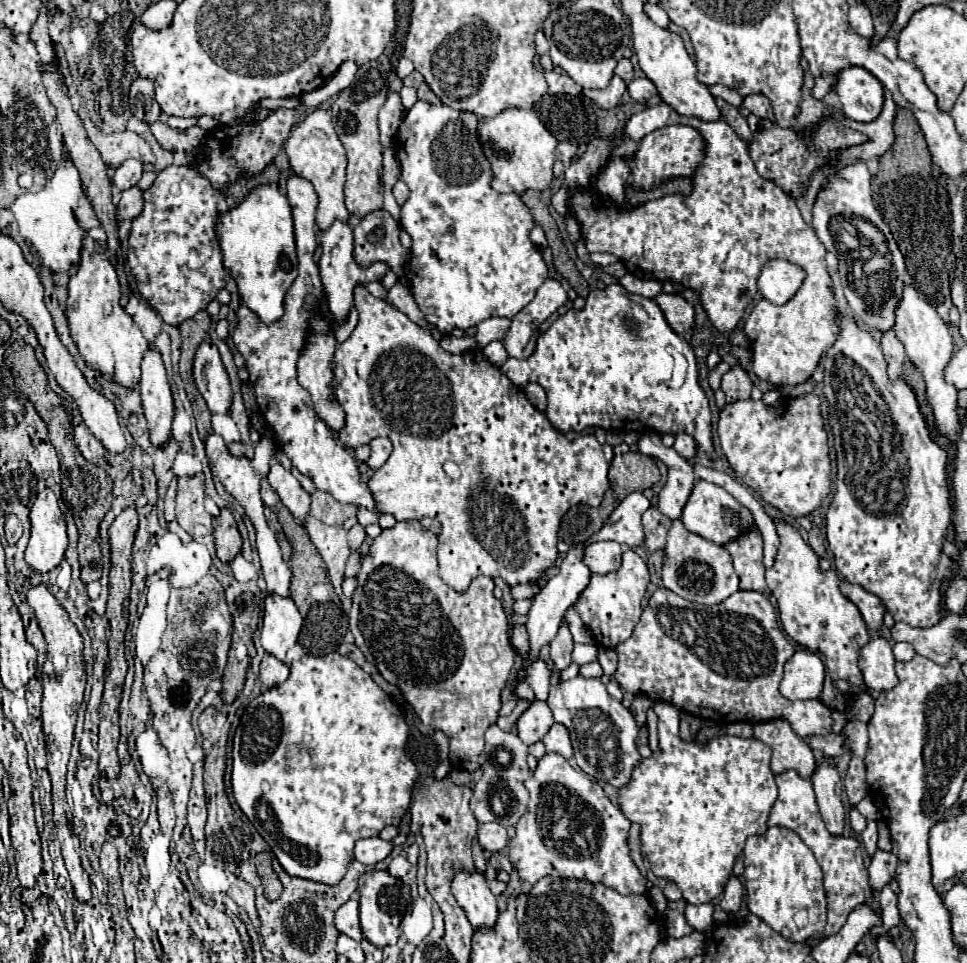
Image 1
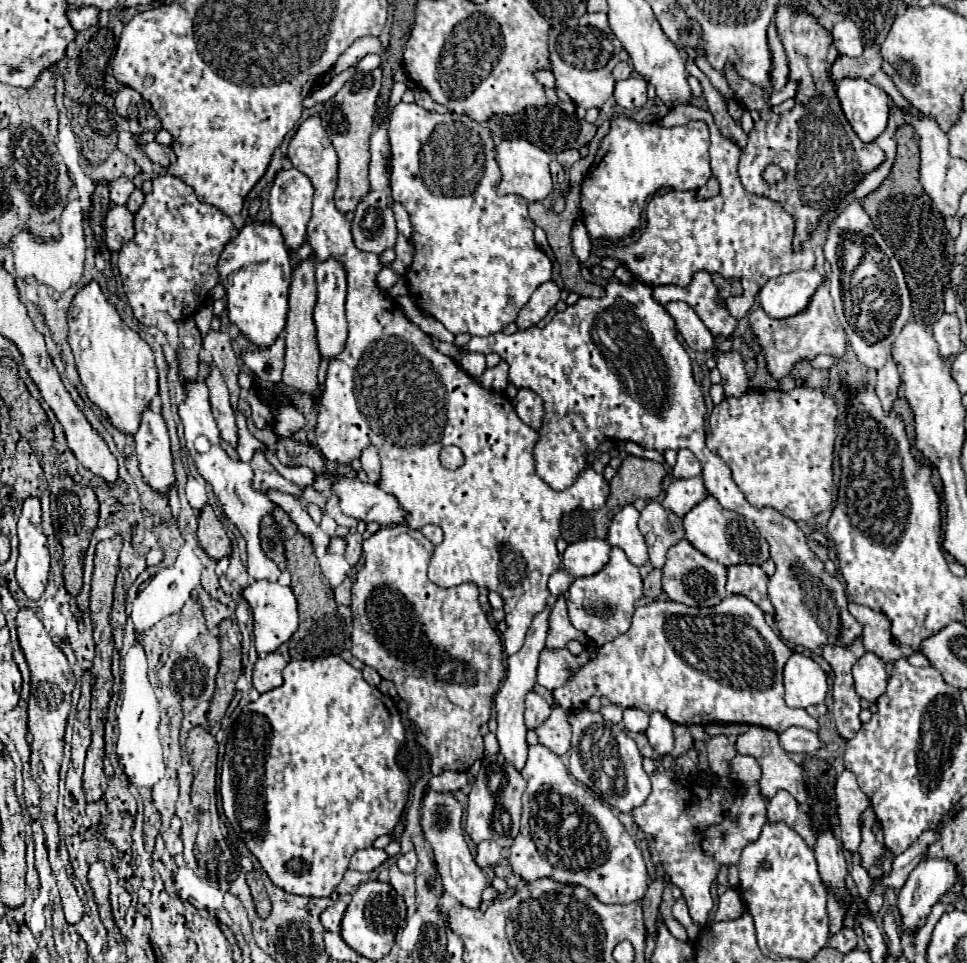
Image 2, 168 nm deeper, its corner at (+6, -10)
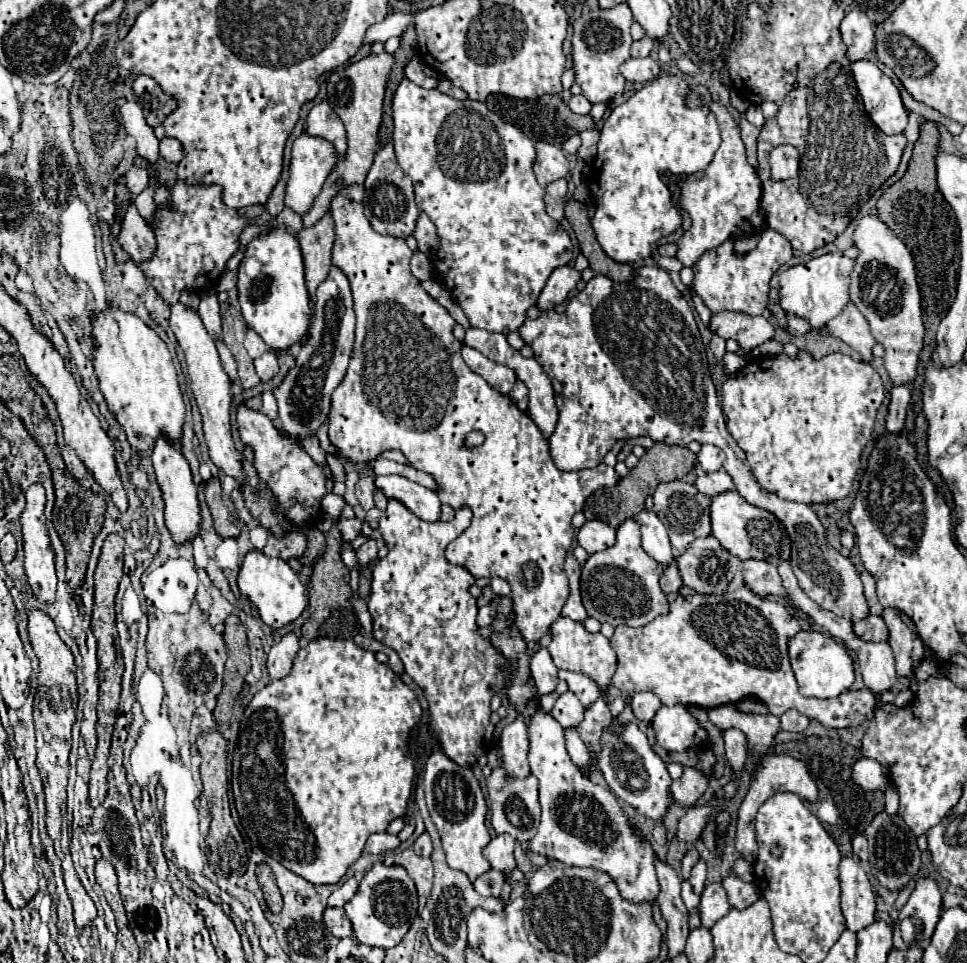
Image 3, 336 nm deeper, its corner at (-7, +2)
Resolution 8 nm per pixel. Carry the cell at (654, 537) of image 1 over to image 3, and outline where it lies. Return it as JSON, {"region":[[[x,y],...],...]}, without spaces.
{"region":[[[681,480],[659,484],[657,490],[653,492],[653,502],[655,502],[655,506],[653,506],[655,514],[667,528],[671,548],[673,548],[673,558],[679,558],[695,538],[705,538],[711,534],[709,498],[701,496],[701,492],[697,492],[697,488],[693,488],[693,484],[681,482]]]}

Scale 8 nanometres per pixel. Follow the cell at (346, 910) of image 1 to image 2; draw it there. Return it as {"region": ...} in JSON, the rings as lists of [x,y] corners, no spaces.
{"region":[[[338,900],[334,902],[330,908],[326,908],[322,914],[320,914],[320,922],[326,930],[330,932],[340,932],[340,922],[342,922],[342,916],[346,912],[346,902],[344,900]]]}

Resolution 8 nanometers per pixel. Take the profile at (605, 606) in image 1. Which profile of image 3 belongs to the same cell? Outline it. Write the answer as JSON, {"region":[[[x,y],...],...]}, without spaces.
{"region":[[[633,518],[625,520],[619,528],[617,528],[617,542],[613,548],[607,548],[605,552],[597,552],[593,556],[589,556],[589,560],[583,564],[581,570],[581,598],[583,598],[583,606],[589,612],[589,616],[593,616],[599,622],[609,622],[611,626],[619,626],[619,624],[627,624],[627,626],[645,626],[649,624],[653,618],[661,616],[667,612],[667,598],[659,588],[659,564],[645,554],[645,550],[641,548],[641,532],[637,528],[637,522]]]}

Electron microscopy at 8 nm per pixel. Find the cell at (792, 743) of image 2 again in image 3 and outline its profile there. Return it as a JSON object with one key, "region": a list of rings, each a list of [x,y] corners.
{"region":[[[789,710],[781,716],[781,728],[787,730],[787,732],[805,732],[807,726],[809,726],[809,718],[799,714],[797,710]]]}

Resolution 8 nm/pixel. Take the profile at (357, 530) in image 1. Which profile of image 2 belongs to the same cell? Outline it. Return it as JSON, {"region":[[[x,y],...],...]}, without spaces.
{"region":[[[352,534],[352,536],[348,536],[348,546],[346,546],[346,552],[344,552],[344,558],[348,560],[348,564],[350,566],[356,566],[358,564],[358,560],[360,560],[360,556],[362,556],[362,534]]]}

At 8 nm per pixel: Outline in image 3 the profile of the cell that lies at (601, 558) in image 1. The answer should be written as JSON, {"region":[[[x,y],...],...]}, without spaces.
{"region":[[[589,520],[581,526],[577,534],[579,546],[587,550],[587,554],[595,554],[601,550],[607,550],[615,544],[615,528],[599,522],[599,520]]]}

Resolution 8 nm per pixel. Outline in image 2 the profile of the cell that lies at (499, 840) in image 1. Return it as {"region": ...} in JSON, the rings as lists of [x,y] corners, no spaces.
{"region":[[[486,840],[478,844],[478,854],[476,854],[476,862],[480,868],[490,868],[496,866],[500,862],[500,846],[494,840]]]}

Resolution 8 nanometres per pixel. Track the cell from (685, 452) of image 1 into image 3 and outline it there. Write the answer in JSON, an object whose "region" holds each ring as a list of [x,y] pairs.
{"region":[[[703,444],[697,454],[697,462],[701,464],[701,468],[705,472],[717,472],[721,468],[723,460],[725,460],[725,454],[713,444]]]}

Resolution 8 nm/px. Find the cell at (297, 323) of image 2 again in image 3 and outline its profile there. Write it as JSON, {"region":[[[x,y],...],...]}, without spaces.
{"region":[[[325,214],[313,228],[297,234],[305,260],[305,282],[311,302],[315,302],[317,286],[329,276],[331,268],[331,248],[333,248],[333,218]]]}

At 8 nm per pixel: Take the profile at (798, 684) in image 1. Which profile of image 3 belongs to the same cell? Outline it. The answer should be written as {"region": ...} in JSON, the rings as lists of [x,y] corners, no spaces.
{"region":[[[799,632],[789,642],[789,658],[799,684],[799,692],[809,698],[835,698],[845,692],[853,680],[853,660],[843,646],[839,646],[833,638],[823,636],[819,632]]]}

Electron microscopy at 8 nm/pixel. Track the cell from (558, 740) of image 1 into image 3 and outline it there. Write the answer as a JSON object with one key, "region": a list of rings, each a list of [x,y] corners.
{"region":[[[565,692],[557,698],[553,710],[551,710],[551,716],[565,728],[565,730],[571,730],[571,728],[577,728],[581,722],[583,722],[583,714],[585,714],[585,708],[581,708],[581,702],[577,700],[577,696],[573,696],[573,692]]]}

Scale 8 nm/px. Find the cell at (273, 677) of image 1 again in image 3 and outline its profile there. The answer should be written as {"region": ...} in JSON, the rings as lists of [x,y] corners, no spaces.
{"region":[[[293,632],[285,634],[279,642],[271,646],[267,656],[267,670],[271,680],[281,680],[291,672],[297,652],[299,652],[299,638]]]}

